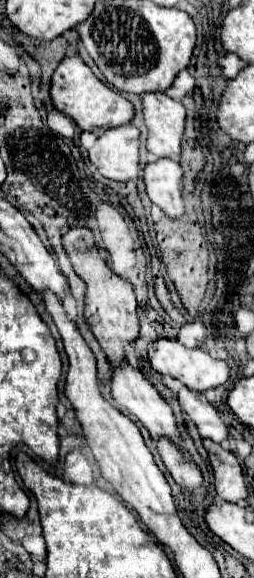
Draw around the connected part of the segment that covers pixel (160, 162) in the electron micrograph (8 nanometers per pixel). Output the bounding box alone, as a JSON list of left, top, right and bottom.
[143,159,183,217]

